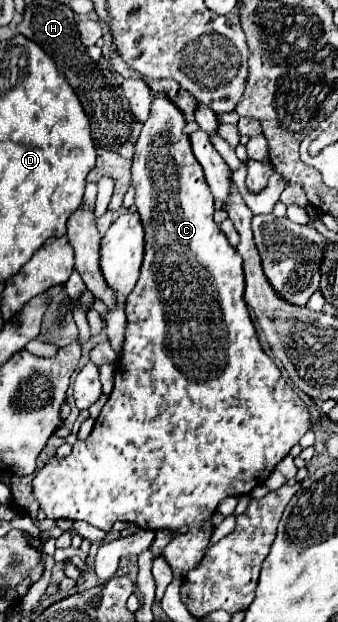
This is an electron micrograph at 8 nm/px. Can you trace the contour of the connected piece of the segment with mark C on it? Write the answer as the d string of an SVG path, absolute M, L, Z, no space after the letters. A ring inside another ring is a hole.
M165 91L157 93L151 103L149 119L143 125L143 131L139 135L139 141L135 145L133 155L133 187L135 187L135 205L141 215L141 223L145 229L145 259L141 265L141 275L135 285L135 289L129 293L125 311L127 311L127 331L125 331L125 345L123 353L115 365L115 387L103 405L91 435L83 443L73 445L73 453L65 459L51 461L37 473L33 479L33 495L39 501L43 513L47 519L83 519L103 531L111 531L115 521L129 521L135 523L141 529L161 531L169 529L175 533L173 541L163 549L163 559L169 563L173 577L185 579L185 575L195 569L207 549L209 539L213 535L213 523L211 517L219 505L221 499L229 495L245 495L251 493L257 485L263 485L265 479L273 473L277 463L289 455L289 449L299 443L299 439L309 431L309 413L305 409L305 403L301 397L287 385L277 365L267 357L259 345L257 333L253 329L253 323L249 319L247 305L243 301L243 269L241 269L241 257L239 253L229 245L227 237L219 231L219 227L213 221L213 197L207 185L203 185L203 169L195 161L189 135L183 133L183 127L187 125L181 109L167 97ZM181 527L187 527L187 533L179 533Z

